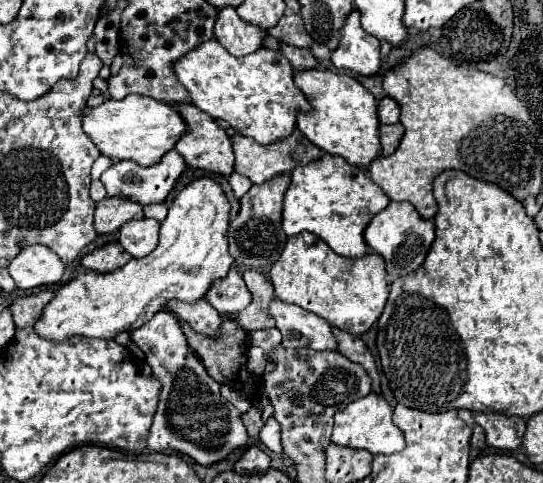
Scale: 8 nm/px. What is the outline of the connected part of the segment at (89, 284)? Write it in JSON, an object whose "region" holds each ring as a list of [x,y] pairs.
{"region":[[[203,176],[193,180],[173,200],[159,230],[159,244],[149,256],[135,258],[109,274],[79,274],[61,286],[45,306],[43,318],[35,324],[37,334],[47,340],[67,340],[77,334],[87,338],[115,338],[119,332],[147,324],[157,312],[167,308],[169,300],[193,304],[205,298],[211,284],[225,278],[233,264],[227,250],[229,210],[229,200],[213,178]]]}

